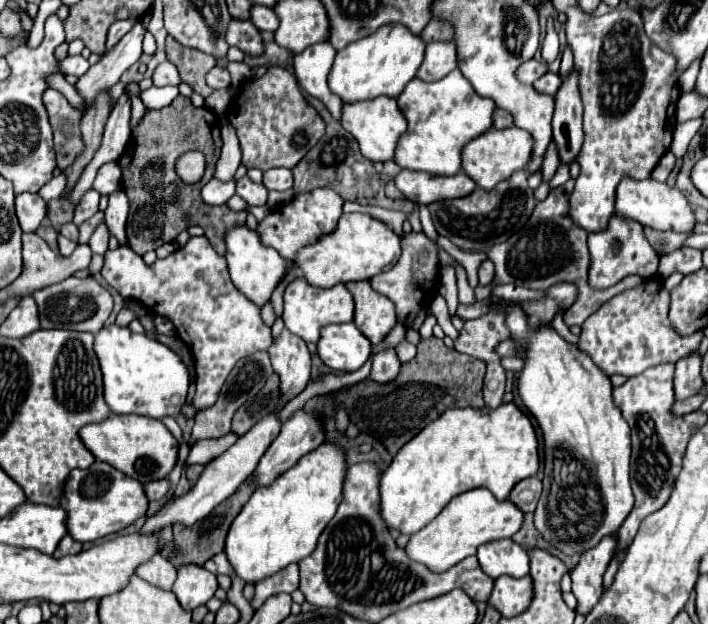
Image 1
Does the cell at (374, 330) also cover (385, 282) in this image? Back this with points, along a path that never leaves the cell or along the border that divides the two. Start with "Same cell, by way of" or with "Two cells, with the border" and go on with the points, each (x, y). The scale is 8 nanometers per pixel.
Two cells, with the border (370, 281), (373, 290), (376, 290), (378, 293), (384, 294), (387, 298), (389, 298), (390, 301), (393, 301), (394, 309), (396, 309), (397, 323)

